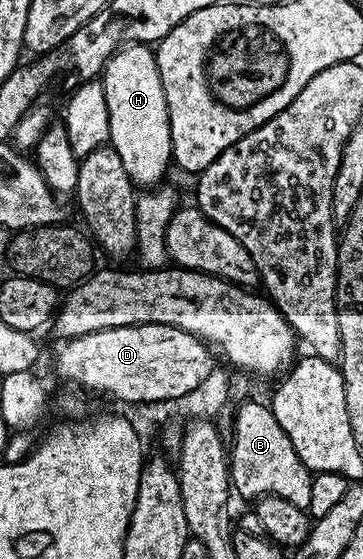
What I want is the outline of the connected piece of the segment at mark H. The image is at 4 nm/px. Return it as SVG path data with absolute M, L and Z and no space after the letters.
M131 44L124 46L106 61L106 69L100 75L104 96L108 104L109 145L114 147L121 162L124 163L124 172L128 172L128 176L138 188L157 187L165 179L162 177L165 176L166 169L171 169L172 166L172 136L170 135L168 104L154 56L155 51L149 45Z

